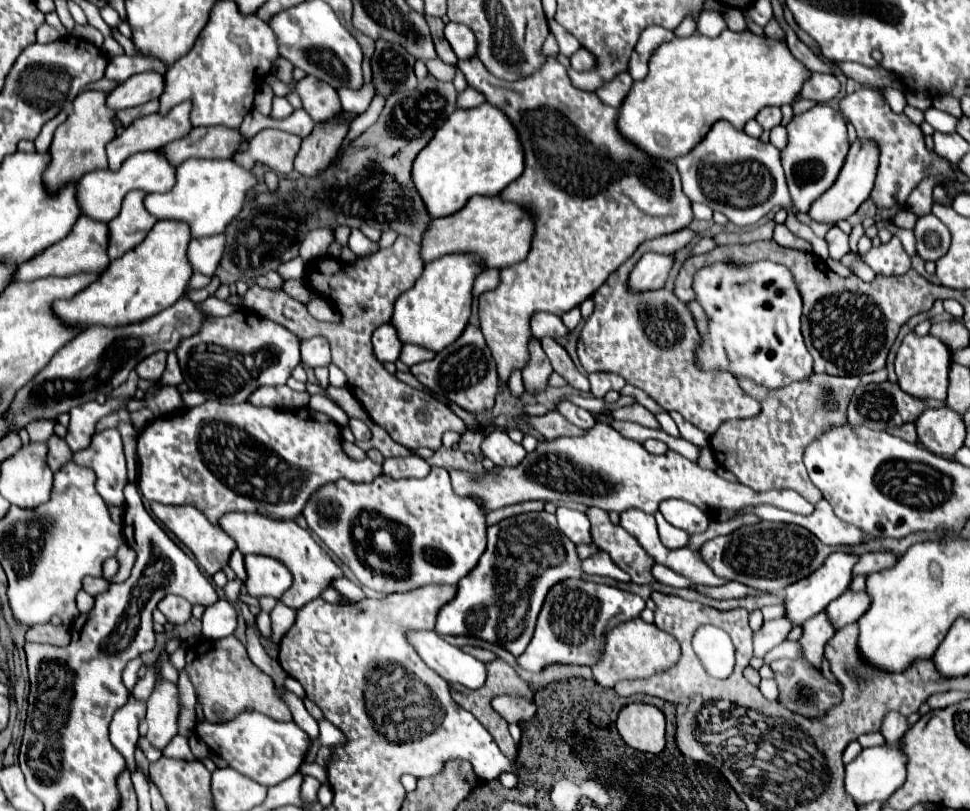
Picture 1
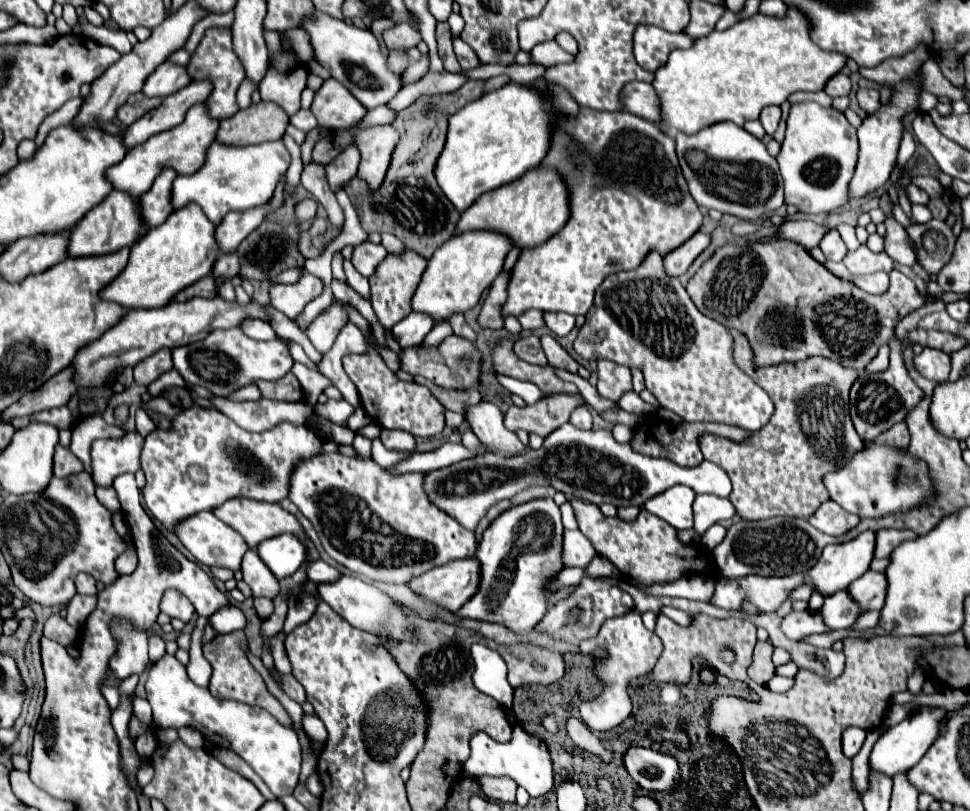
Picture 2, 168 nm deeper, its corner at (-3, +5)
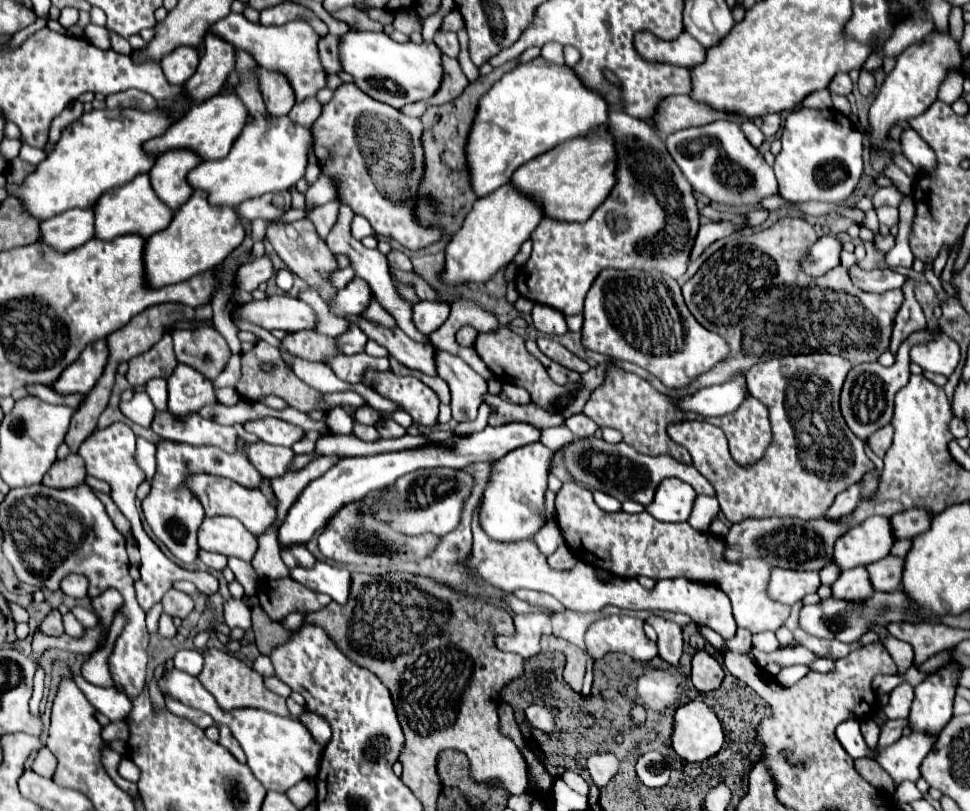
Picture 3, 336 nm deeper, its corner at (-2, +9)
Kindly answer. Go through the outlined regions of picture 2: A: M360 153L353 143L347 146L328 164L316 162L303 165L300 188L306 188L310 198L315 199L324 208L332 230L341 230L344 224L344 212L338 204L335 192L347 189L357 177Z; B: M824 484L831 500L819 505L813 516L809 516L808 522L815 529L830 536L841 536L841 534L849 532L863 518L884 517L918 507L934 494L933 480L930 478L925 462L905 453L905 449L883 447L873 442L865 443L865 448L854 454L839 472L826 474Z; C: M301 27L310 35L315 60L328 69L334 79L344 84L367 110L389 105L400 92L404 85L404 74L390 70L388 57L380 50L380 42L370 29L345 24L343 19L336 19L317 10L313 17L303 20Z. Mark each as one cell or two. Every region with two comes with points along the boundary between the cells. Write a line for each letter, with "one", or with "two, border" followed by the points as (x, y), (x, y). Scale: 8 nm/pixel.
A: two, border (324, 165), (325, 180), (333, 193)
B: two, border (831, 499), (846, 509), (861, 518)
C: one

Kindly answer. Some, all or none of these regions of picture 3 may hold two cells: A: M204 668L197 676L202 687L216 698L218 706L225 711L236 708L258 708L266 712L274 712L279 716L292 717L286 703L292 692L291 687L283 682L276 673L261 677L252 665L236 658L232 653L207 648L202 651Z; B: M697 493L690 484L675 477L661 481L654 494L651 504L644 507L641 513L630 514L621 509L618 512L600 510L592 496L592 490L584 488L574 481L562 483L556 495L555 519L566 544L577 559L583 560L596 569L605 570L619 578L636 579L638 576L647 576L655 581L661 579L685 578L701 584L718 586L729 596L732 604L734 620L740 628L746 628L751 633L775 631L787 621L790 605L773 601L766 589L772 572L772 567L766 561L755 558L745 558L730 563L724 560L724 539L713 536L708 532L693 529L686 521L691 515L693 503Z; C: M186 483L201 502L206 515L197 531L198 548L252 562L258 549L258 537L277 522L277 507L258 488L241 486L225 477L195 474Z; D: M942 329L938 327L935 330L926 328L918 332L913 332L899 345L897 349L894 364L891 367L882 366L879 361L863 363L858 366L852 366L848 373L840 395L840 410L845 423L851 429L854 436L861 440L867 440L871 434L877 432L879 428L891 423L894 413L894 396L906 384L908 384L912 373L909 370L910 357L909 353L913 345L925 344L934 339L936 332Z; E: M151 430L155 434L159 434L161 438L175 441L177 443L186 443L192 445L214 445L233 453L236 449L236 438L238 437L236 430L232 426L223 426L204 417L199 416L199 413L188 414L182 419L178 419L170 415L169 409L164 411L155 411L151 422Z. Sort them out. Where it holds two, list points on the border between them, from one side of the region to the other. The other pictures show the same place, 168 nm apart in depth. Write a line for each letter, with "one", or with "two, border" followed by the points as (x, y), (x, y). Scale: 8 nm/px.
A: two, border (263, 677), (263, 683), (270, 691), (285, 698)
B: two, border (644, 511), (660, 521), (685, 522)
C: two, border (206, 517), (221, 515), (234, 517), (257, 537)
D: one
E: one

